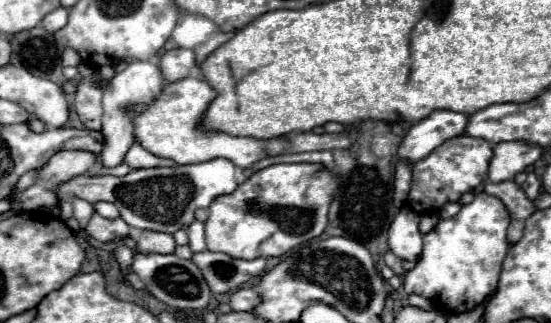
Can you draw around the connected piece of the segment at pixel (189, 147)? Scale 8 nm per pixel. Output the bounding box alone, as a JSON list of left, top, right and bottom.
[135,79,267,169]

